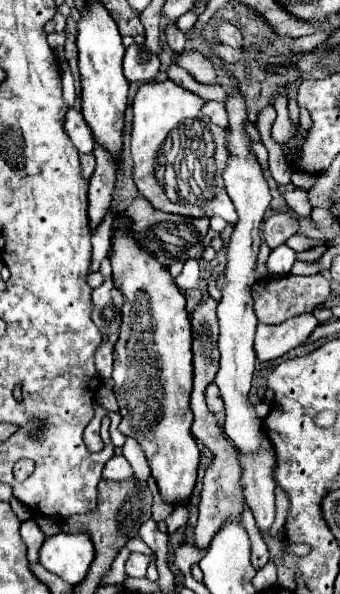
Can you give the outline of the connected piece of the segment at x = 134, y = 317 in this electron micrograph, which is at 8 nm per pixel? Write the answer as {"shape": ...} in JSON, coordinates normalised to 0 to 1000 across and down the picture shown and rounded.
{"shape":[[[341,359],[329,392],[324,439],[335,453],[335,476],[371,500],[353,567],[335,584],[329,625],[335,665],[359,699],[353,726],[359,732],[394,736],[424,756],[476,840],[500,850],[524,850],[553,843],[565,833],[588,773],[576,739],[559,729],[565,564],[547,503],[494,449],[418,419],[418,412],[394,402],[382,365]]]}

